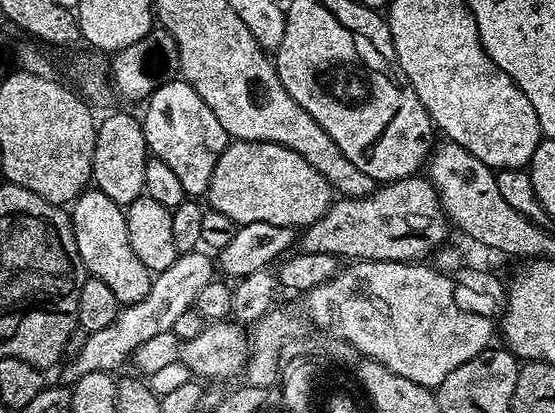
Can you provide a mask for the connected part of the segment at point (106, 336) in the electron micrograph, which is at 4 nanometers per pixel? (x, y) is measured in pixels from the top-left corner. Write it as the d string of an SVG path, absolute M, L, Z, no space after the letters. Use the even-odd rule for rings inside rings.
M201 250L176 255L173 265L158 273L150 286L149 294L141 302L126 305L120 309L117 319L109 327L88 335L87 340L75 355L63 365L60 380L64 385L73 386L87 374L97 372L116 373L136 349L159 334L172 332L173 323L179 315L194 307L202 287L215 278L215 264L208 253ZM71 359L71 360L70 360ZM70 360L70 361L69 361ZM119 369L119 370L117 370Z

